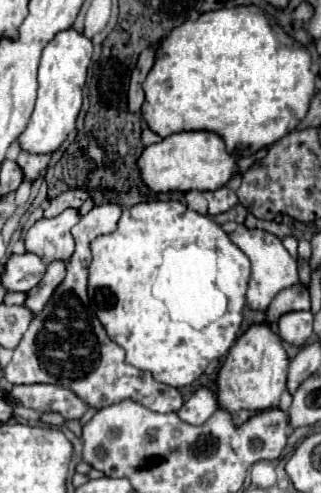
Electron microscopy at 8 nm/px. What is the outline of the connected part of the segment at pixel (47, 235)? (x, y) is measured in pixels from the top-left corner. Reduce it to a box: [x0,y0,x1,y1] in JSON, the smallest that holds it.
[25,209,77,265]

